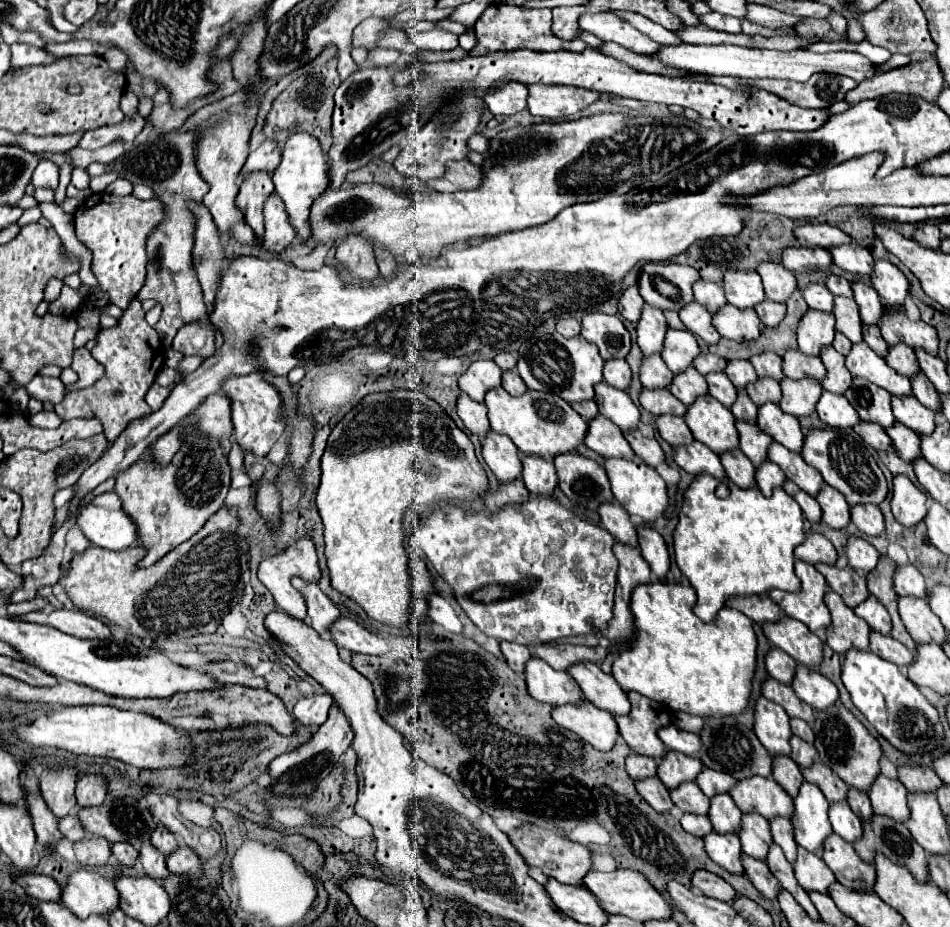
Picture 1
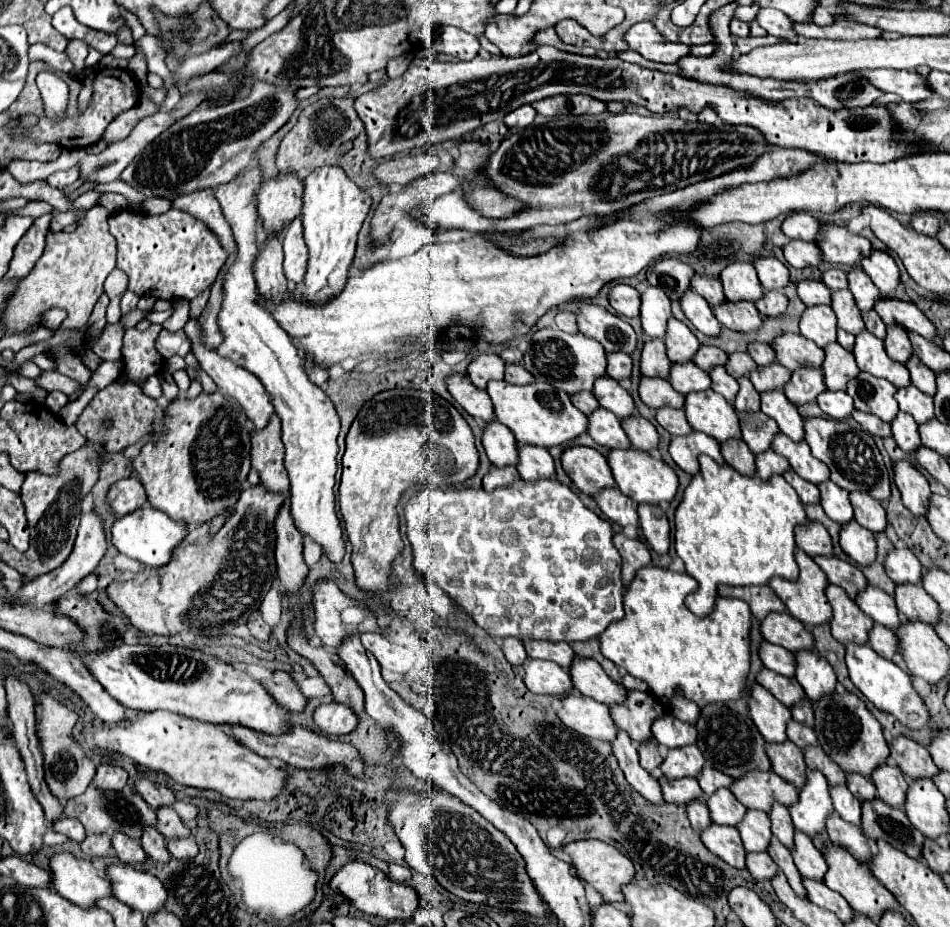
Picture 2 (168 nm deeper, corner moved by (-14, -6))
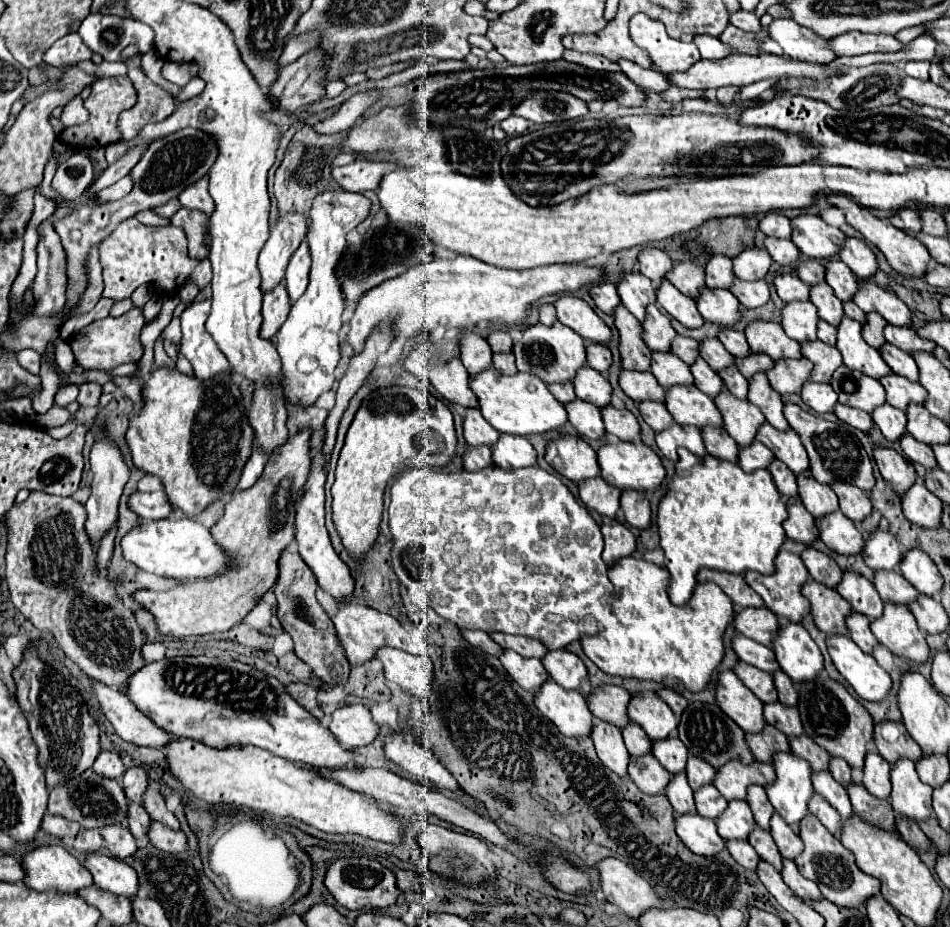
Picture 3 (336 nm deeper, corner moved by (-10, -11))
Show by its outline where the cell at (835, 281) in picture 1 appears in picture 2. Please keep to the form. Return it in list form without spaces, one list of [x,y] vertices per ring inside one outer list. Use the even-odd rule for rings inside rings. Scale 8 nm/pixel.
[[[828,269],[824,275],[822,275],[822,281],[832,289],[832,291],[842,291],[842,289],[848,289],[848,277],[842,269]]]

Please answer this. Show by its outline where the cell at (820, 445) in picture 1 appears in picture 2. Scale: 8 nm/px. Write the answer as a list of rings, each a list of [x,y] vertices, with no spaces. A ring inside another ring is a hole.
[[[806,419],[804,423],[806,431],[806,443],[812,449],[812,455],[820,459],[822,463],[828,465],[830,469],[830,479],[846,489],[846,491],[864,491],[876,501],[886,501],[890,499],[890,475],[884,465],[884,459],[872,439],[870,433],[862,431],[854,419],[844,419],[844,421],[834,421],[834,419]]]

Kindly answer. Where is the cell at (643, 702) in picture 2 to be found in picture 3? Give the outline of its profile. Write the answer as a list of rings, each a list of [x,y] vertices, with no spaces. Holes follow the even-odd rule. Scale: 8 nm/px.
[[[600,686],[588,696],[588,706],[596,718],[616,724],[618,728],[624,728],[628,724],[628,716],[626,716],[628,700],[630,700],[628,690],[620,686]]]

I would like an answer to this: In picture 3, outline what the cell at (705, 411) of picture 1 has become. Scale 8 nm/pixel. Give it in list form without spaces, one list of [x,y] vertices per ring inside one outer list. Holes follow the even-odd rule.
[[[670,386],[664,400],[668,412],[678,424],[702,426],[722,426],[722,416],[714,408],[714,400],[700,392],[696,386]]]

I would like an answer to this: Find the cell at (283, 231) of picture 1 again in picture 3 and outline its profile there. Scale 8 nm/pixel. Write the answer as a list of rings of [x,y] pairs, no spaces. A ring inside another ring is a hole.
[[[302,242],[298,252],[294,252],[288,270],[286,270],[286,290],[292,302],[296,302],[308,288],[308,274],[310,274],[310,250],[308,244]]]

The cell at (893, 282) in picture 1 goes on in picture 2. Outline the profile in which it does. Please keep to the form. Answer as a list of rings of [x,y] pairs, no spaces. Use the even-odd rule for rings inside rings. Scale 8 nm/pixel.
[[[872,251],[870,257],[862,259],[860,267],[870,275],[870,279],[882,291],[884,297],[890,297],[902,285],[896,261],[884,251]]]

